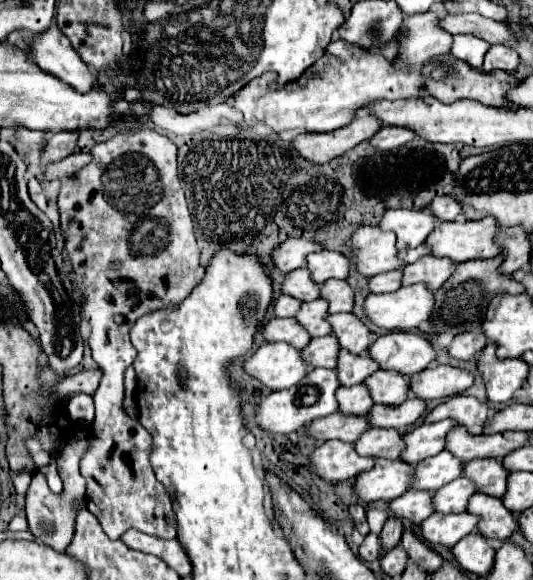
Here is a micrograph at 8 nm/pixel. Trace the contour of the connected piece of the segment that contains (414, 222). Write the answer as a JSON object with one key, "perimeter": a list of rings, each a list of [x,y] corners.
{"perimeter":[[[430,208],[422,210],[388,210],[380,222],[382,230],[392,230],[398,236],[398,248],[408,250],[422,244],[436,228],[438,218]]]}

